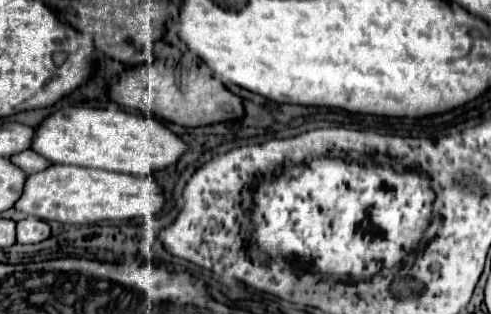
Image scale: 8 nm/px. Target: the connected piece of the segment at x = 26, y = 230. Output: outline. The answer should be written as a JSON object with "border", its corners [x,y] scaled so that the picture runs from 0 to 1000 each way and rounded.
{"border":[[[53,691],[33,710],[33,774],[81,774],[98,761],[102,717],[73,691]]]}

